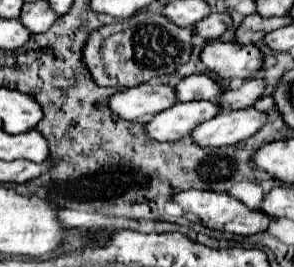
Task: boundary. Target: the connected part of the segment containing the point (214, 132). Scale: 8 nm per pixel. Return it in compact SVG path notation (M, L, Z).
M253 107L239 111L221 111L219 117L201 123L193 131L193 141L203 147L219 147L219 145L235 145L251 135L255 135L265 123L267 113L257 111Z

